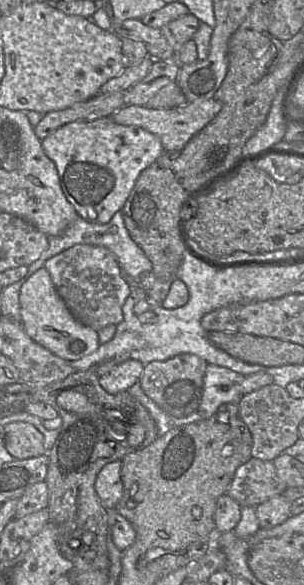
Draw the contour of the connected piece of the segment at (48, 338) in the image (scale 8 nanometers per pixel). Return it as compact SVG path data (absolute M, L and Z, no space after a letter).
M41 267L22 285L19 295L20 321L28 336L66 361L75 361L96 351L98 332L79 322L56 291L50 273Z

